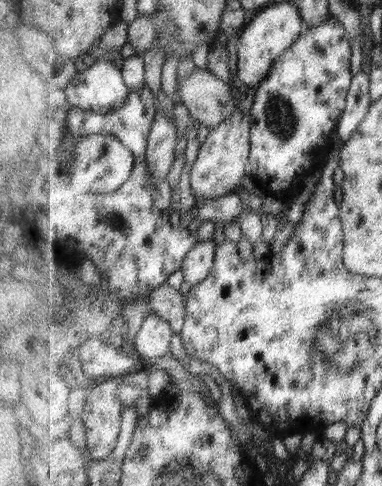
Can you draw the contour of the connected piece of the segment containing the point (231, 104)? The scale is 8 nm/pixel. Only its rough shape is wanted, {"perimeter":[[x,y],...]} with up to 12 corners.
{"perimeter":[[209,68],[178,82],[194,123],[209,131],[238,110],[235,90]]}

